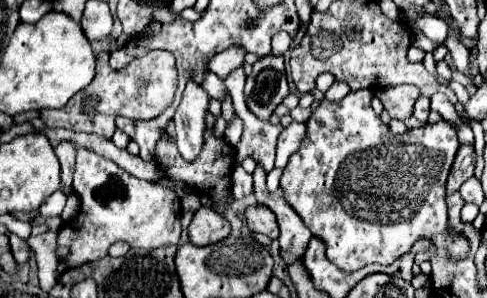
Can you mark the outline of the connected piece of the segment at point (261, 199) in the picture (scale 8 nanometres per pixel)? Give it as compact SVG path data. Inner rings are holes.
M258 163L254 169L254 195L260 205L266 205L268 209L274 211L280 225L278 241L282 247L282 257L290 265L300 255L304 255L312 233L308 231L308 227L304 227L304 221L300 219L300 215L296 215L292 207L288 207L288 201L284 199L284 191L276 189L274 193L270 193L266 189L266 175L268 173Z

